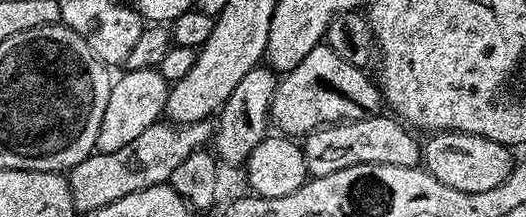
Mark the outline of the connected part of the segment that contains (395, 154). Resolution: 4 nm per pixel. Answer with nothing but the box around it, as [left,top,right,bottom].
[301,115,421,177]

